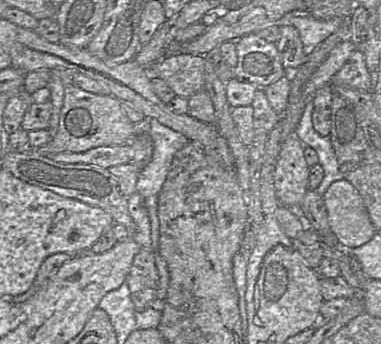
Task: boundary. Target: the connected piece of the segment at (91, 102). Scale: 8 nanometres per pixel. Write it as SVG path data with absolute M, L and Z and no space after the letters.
M64 85L64 100L55 134L46 145L25 151L35 151L49 157L60 152L81 153L100 146L130 143L134 137L134 123L122 112L120 103L111 95L96 95L73 85Z

